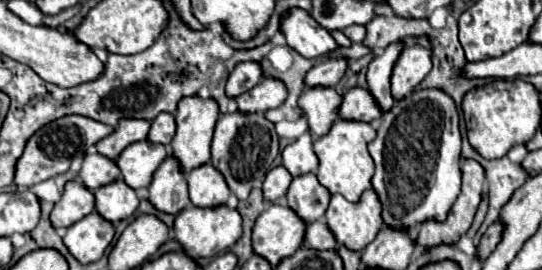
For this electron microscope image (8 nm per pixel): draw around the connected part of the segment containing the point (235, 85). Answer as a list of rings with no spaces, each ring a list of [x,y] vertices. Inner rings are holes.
[[[243,61],[243,63],[237,63],[237,67],[231,71],[229,75],[229,81],[227,81],[227,95],[229,97],[237,97],[241,93],[245,93],[247,89],[255,87],[261,79],[263,71],[261,71],[261,65],[255,63],[255,61]]]

